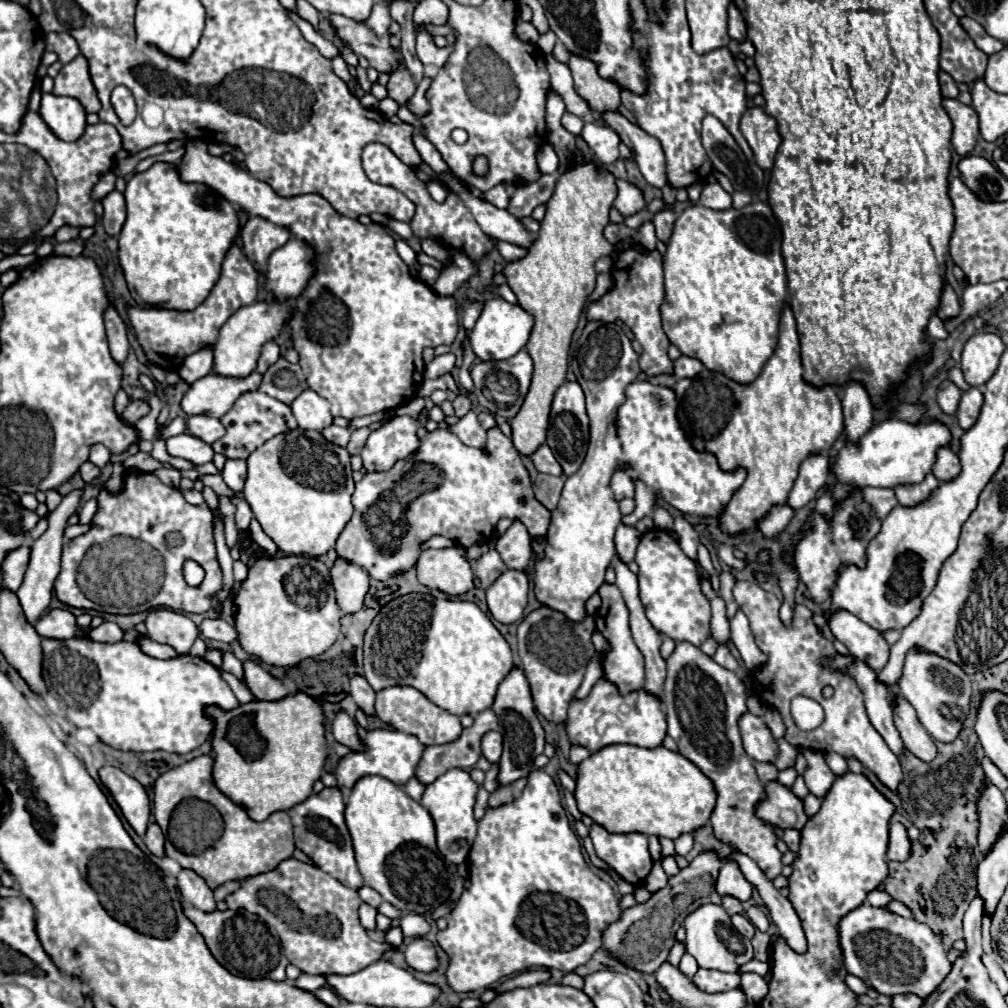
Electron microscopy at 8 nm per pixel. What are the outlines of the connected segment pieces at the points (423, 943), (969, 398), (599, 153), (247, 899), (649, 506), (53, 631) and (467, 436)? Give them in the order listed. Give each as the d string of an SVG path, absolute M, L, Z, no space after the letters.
M416 938L410 942L410 946L406 946L404 950L406 962L420 972L434 972L438 968L438 956L436 956L436 948L430 940L426 938Z
M970 388L968 392L962 394L960 398L960 406L958 406L958 422L964 430L972 428L974 422L978 420L978 414L980 414L980 408L982 408L982 392L978 388Z
M585 123L580 136L586 140L596 160L600 160L602 164L612 164L614 160L618 160L620 138L614 130L598 126L598 123Z
M296 858L284 860L268 874L258 874L226 898L230 910L248 910L272 928L284 946L290 964L306 974L354 974L380 960L386 950L400 950L388 942L374 942L358 918L360 896L324 870Z
M636 480L636 496L634 496L634 500L636 500L634 512L622 518L622 522L624 522L626 526L636 526L638 520L642 520L644 516L650 516L650 514L654 512L654 508L656 508L658 496L656 496L656 492L650 490L644 482Z
M50 610L48 614L44 614L36 624L34 630L42 636L42 638L54 638L54 640L68 640L76 636L76 620L74 616L64 610Z
M468 412L456 424L448 426L466 446L476 446L476 442L486 442L486 430L480 426L474 412Z

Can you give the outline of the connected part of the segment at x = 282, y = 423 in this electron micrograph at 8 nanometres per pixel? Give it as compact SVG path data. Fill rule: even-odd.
M258 390L242 394L236 400L236 404L232 406L232 410L220 420L226 428L226 436L222 436L218 442L214 442L212 448L214 448L214 452L224 454L226 458L248 458L266 440L274 438L276 434L282 434L284 430L296 428L296 418L294 418L290 406L264 392L258 392Z

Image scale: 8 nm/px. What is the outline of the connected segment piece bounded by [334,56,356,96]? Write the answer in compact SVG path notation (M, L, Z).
M336 56L334 58L334 74L340 78L340 80L344 80L346 82L346 86L350 88L350 92L356 96L356 86L354 86L354 78L352 78L352 74L350 74L350 70L348 70L348 66L346 66L346 62L340 58L340 56Z

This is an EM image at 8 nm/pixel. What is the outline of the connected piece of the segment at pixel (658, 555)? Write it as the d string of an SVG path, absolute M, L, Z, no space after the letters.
M658 528L644 532L634 560L640 568L640 602L652 626L670 638L678 638L678 642L700 646L710 636L710 602L700 590L696 564L680 550L674 534Z

